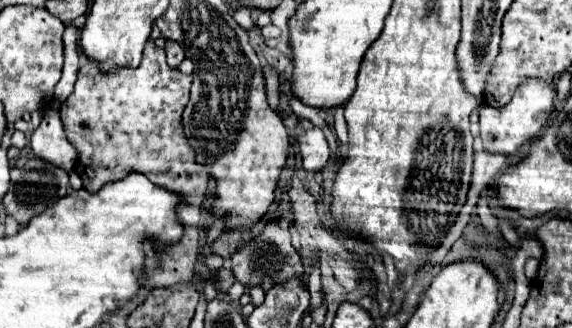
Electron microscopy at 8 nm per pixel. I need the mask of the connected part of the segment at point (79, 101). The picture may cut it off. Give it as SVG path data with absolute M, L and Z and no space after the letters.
M147 41L139 67L115 67L113 71L103 73L95 61L85 61L79 69L75 91L65 99L59 109L65 135L79 151L77 167L83 179L83 187L95 193L107 181L123 179L127 173L139 171L155 185L183 193L185 203L201 205L209 185L209 165L199 165L195 161L195 149L191 147L183 131L183 109L189 101L189 87L191 75L169 67L165 61L165 51L153 41Z

